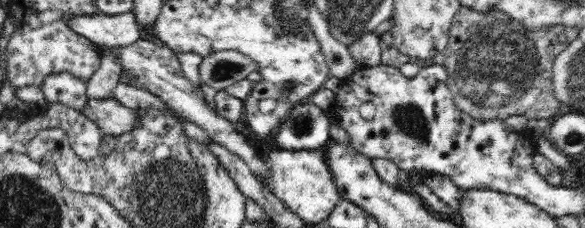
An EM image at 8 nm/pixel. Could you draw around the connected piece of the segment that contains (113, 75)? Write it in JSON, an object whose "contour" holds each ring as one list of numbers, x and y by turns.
{"contour":[[109,54,100,60,100,67,86,81,86,95,89,98,109,99,112,90,118,85,120,68,116,58]]}

